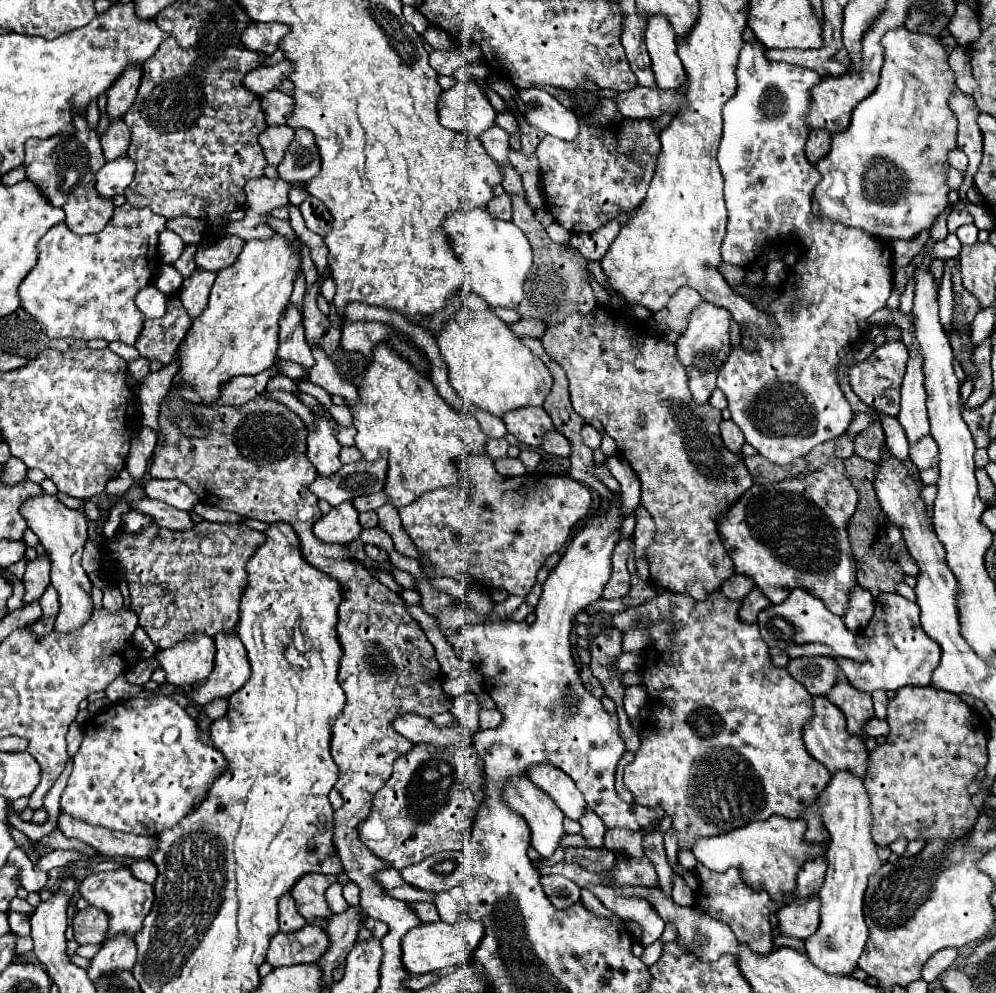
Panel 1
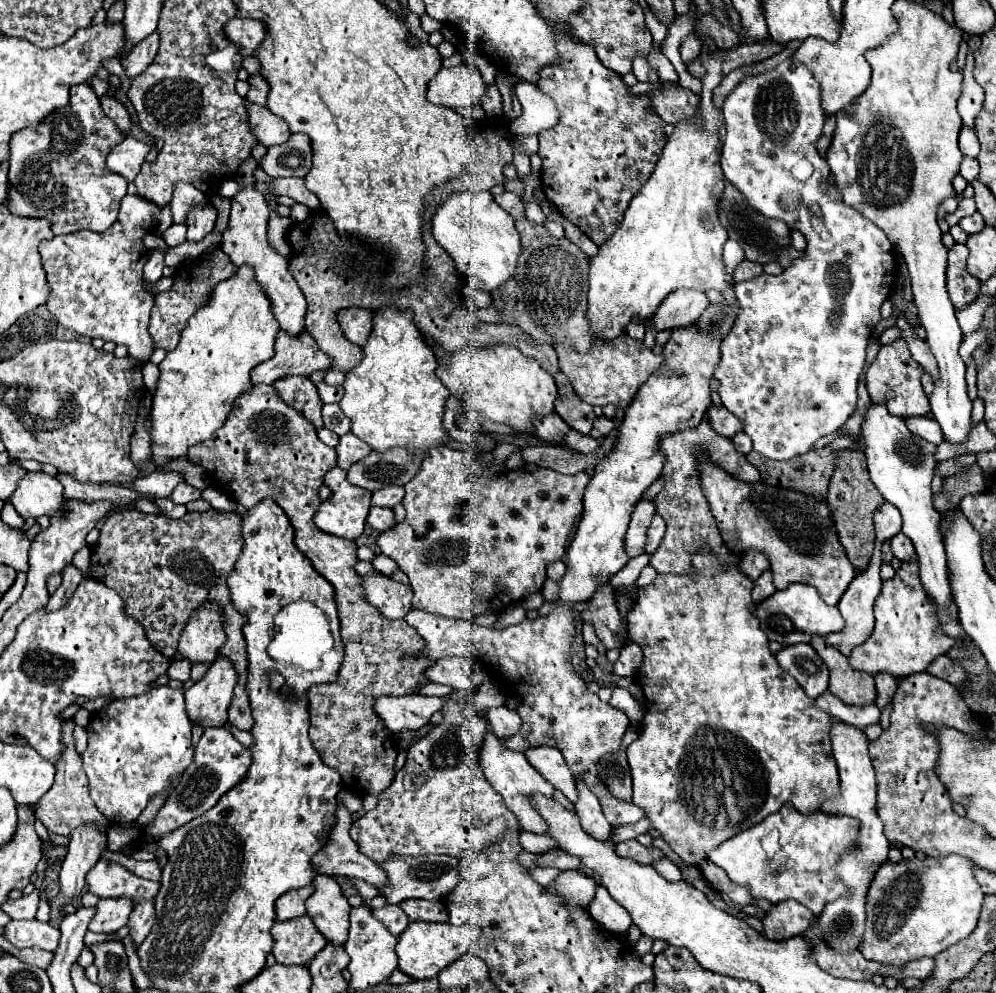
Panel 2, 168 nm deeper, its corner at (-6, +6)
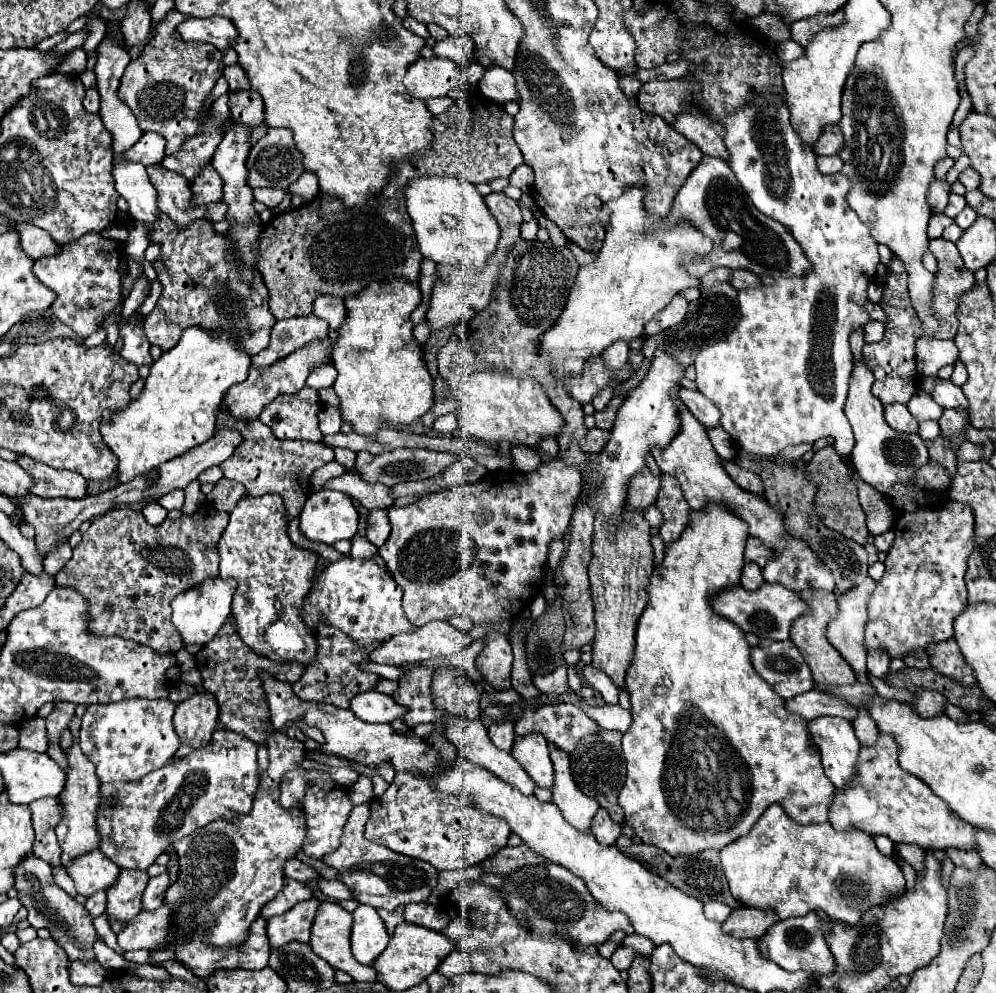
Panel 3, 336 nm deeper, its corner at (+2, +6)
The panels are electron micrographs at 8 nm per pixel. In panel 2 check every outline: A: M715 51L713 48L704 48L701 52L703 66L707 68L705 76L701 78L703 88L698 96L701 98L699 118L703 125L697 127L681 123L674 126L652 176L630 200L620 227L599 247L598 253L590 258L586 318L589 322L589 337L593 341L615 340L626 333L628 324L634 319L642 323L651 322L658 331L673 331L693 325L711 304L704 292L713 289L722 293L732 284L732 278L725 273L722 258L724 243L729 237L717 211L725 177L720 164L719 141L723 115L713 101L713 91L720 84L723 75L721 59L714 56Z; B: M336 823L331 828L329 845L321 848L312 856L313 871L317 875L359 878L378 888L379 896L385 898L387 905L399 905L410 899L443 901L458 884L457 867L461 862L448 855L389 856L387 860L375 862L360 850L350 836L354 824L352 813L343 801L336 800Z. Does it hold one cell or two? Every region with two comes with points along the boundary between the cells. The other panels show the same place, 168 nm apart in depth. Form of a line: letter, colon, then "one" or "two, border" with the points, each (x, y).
A: two, border (703, 293), (691, 288), (678, 288), (672, 291), (659, 304), (650, 317), (650, 321)
B: two, border (377, 862), (376, 865), (384, 873), (385, 879), (377, 887)

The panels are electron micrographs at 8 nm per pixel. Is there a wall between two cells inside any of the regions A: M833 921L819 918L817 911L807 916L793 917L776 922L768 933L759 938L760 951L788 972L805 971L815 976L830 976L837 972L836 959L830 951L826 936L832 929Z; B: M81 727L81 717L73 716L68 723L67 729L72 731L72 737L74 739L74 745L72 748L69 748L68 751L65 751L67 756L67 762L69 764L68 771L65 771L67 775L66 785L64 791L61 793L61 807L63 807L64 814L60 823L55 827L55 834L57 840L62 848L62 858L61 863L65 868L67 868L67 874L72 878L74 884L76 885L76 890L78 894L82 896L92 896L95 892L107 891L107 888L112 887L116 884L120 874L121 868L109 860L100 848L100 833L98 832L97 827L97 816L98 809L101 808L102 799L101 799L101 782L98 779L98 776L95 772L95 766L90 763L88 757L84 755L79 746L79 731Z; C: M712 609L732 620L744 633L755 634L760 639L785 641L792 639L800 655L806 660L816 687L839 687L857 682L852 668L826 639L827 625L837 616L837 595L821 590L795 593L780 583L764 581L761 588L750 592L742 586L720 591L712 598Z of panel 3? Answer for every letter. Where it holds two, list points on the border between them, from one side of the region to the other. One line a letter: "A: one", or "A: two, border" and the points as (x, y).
A: one
B: two, border (98, 849), (96, 848), (78, 855), (67, 869)
C: two, border (798, 593), (810, 611), (800, 615), (791, 624), (790, 638)

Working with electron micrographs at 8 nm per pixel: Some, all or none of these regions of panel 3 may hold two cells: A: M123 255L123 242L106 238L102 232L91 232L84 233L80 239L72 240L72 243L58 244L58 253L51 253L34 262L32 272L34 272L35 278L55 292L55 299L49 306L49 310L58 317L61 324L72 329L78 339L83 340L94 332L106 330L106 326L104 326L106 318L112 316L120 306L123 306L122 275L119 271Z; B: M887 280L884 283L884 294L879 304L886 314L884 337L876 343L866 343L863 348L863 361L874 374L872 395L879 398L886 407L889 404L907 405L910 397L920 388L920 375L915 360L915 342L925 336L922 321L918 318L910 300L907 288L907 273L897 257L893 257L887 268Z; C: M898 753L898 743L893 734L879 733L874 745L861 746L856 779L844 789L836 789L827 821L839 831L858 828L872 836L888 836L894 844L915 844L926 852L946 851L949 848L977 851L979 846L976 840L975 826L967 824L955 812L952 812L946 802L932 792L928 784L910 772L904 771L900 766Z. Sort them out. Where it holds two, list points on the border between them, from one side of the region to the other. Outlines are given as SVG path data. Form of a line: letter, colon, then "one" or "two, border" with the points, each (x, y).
A: one
B: one
C: one

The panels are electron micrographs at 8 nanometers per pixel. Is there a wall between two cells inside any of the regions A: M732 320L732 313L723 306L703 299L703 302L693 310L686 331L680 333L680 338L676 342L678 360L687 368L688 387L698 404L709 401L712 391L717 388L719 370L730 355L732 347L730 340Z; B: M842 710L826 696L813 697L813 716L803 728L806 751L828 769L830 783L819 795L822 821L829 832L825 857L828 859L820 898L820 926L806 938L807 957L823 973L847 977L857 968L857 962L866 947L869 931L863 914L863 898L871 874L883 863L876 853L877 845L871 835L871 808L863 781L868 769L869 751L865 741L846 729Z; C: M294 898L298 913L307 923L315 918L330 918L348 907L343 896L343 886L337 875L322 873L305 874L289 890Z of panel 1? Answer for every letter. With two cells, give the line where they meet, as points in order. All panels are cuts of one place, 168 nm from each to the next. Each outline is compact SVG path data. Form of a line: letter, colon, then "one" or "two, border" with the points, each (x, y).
A: one
B: two, border (831, 775), (840, 770), (848, 770), (857, 775), (862, 781)
C: two, border (336, 882), (332, 882), (325, 889), (324, 893), (326, 905), (333, 913)

